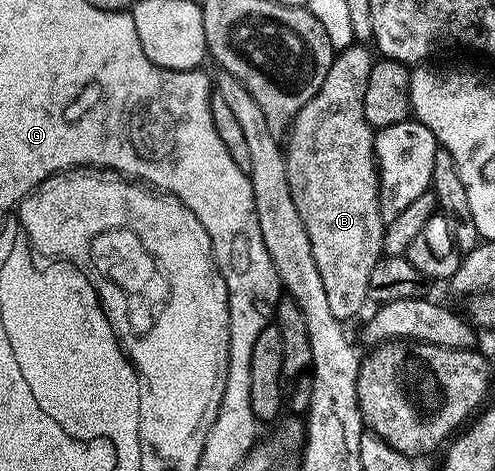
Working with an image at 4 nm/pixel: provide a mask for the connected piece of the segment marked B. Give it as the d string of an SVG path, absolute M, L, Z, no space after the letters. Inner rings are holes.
M354 42L341 51L338 51L333 57L333 65L323 78L323 86L299 110L299 114L290 124L287 135L283 140L283 151L285 154L285 165L287 166L287 186L291 186L291 198L295 198L295 210L299 210L299 218L303 218L303 226L307 226L307 238L311 238L311 254L315 254L315 266L319 266L319 278L323 278L323 286L327 293L327 302L331 306L331 314L343 322L349 322L352 316L357 316L361 312L361 307L367 304L369 300L369 291L367 282L371 282L371 270L375 270L375 262L379 262L383 255L381 243L385 237L386 221L381 218L381 207L379 206L379 182L377 181L377 162L373 159L373 137L375 130L367 122L363 114L363 94L367 94L367 77L371 74L375 56L372 51L368 52L366 45L361 42Z

